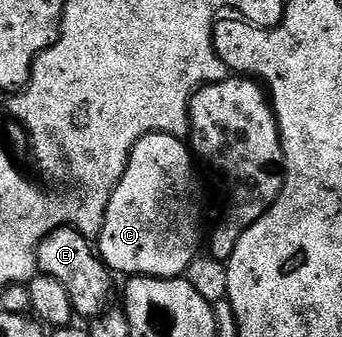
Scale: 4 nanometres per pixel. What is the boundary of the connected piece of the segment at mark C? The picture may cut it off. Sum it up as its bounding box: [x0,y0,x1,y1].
[96,134,204,278]

